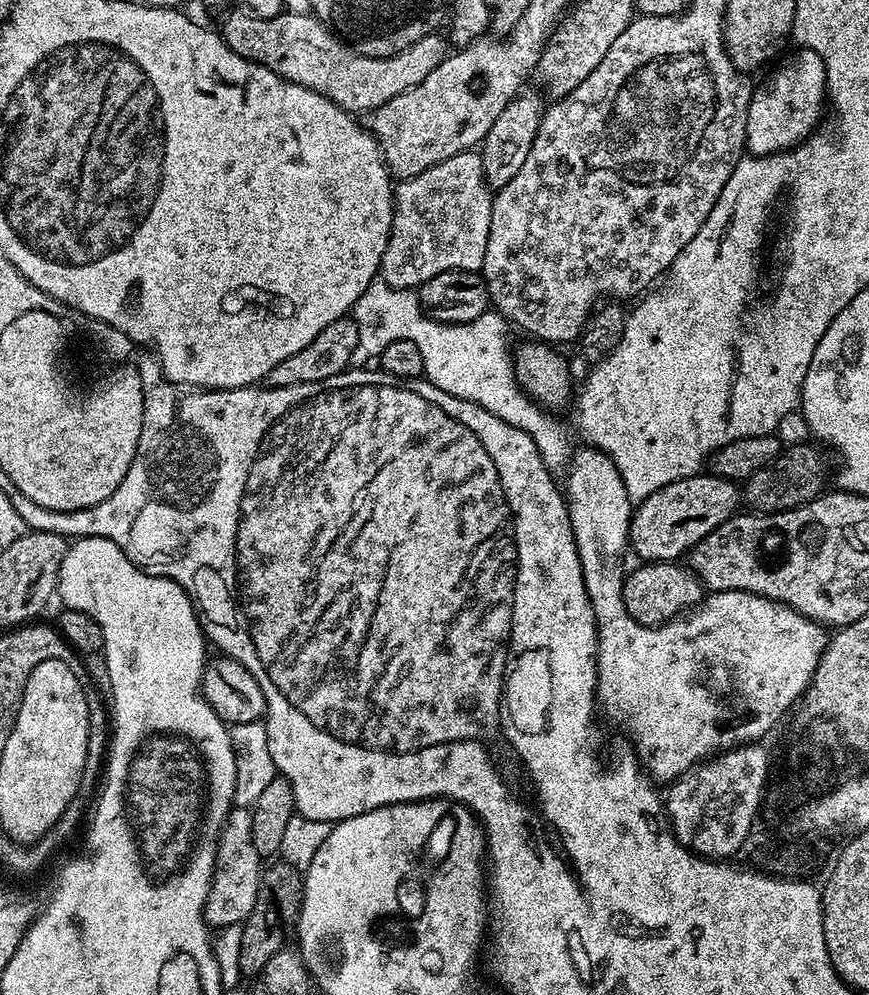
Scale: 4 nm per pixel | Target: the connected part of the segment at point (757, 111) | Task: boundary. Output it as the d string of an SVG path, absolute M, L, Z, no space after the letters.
M806 47L797 49L788 58L783 57L776 67L760 84L753 89L746 116L745 149L753 156L769 156L794 148L806 140L819 125L818 116L826 106L825 63L816 51Z

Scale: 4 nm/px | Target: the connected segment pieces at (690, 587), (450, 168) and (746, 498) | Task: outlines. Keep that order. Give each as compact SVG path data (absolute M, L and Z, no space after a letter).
M644 562L627 573L624 578L624 603L622 608L627 615L634 617L639 624L664 626L675 621L682 610L699 605L706 595L702 581L691 568L680 562Z
M469 150L446 158L438 166L430 166L422 174L399 181L394 188L394 214L386 254L382 254L379 275L387 284L405 290L419 289L435 275L444 271L480 272L486 258L486 242L490 238L490 214L494 196L484 179L479 151Z
M815 443L796 444L792 449L785 451L771 468L758 470L742 488L742 500L754 512L785 512L807 504L809 500L821 495L825 491L824 475L828 468L824 465L824 456Z

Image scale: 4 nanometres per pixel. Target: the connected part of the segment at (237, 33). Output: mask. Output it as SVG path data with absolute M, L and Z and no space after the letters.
M232 10L224 17L226 17L225 20L218 25L218 31L220 37L226 42L226 46L230 46L230 50L234 50L234 54L252 60L255 64L266 66L270 70L274 70L274 74L278 74L298 86L306 86L310 90L322 94L322 98L334 102L342 111L349 114L361 114L360 112L371 114L378 106L390 102L390 98L398 98L398 94L418 86L418 82L422 82L422 78L426 78L426 74L430 74L430 70L434 70L434 66L438 66L444 61L446 55L446 49L444 49L446 40L443 35L440 37L440 34L422 38L418 42L414 42L414 46L410 46L390 58L370 58L358 54L349 44L344 43L324 21L316 19L315 15L307 12L294 13L285 10L274 18L258 18L251 12Z

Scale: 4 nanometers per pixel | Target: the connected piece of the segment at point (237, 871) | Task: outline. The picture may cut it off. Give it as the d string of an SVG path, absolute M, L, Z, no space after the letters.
M233 807L228 816L228 823L220 833L220 842L216 850L216 873L212 876L212 885L206 898L204 919L216 930L231 924L243 925L250 910L254 910L261 879L262 858L258 850L254 850L252 812L246 808Z

